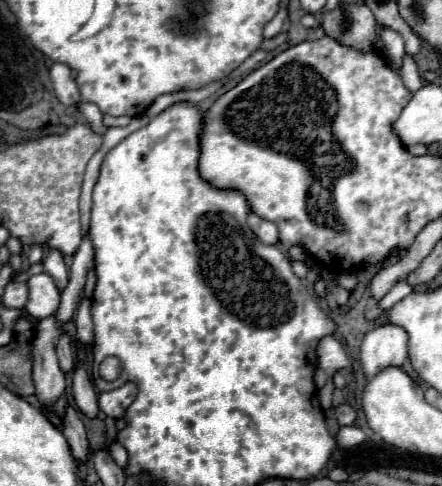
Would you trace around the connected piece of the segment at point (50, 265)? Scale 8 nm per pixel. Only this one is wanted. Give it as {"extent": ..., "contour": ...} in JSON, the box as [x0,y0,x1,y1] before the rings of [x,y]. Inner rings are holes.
{"extent":[42,249,68,291],"contour":[[[52,249],[42,265],[44,265],[44,271],[54,279],[56,287],[62,291],[66,287],[66,283],[68,283],[68,269],[64,265],[64,259],[62,259],[60,251]]]}

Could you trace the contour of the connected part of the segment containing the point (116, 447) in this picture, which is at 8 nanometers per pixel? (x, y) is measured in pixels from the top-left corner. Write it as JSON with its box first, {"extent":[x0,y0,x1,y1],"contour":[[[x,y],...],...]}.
{"extent":[110,441,128,467],"contour":[[[114,441],[114,443],[110,443],[110,455],[114,457],[114,461],[120,465],[120,467],[126,467],[126,461],[128,461],[128,453],[126,453],[126,449],[118,443],[118,441]]]}

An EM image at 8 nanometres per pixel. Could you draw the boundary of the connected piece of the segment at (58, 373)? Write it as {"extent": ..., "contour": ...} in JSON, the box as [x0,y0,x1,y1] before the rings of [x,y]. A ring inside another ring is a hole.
{"extent":[32,315,64,405],"contour":[[[56,315],[44,317],[36,325],[36,337],[32,341],[32,361],[34,361],[34,387],[36,397],[44,405],[52,405],[64,395],[64,373],[58,365],[56,343],[60,337],[60,327]]]}

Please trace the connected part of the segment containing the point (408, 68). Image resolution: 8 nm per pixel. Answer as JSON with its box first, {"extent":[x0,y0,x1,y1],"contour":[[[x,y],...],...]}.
{"extent":[400,55,424,93],"contour":[[[410,55],[404,57],[404,63],[402,63],[402,69],[400,69],[400,77],[404,81],[404,85],[408,87],[408,91],[416,93],[416,89],[420,89],[424,85],[424,81],[420,79],[418,75],[418,69],[416,69],[416,63]]]}

